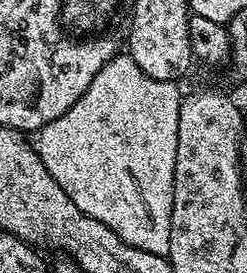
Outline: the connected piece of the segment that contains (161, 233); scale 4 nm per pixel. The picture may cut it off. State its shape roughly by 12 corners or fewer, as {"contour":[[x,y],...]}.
{"contour":[[129,55],[36,133],[68,199],[166,257],[183,94]]}

